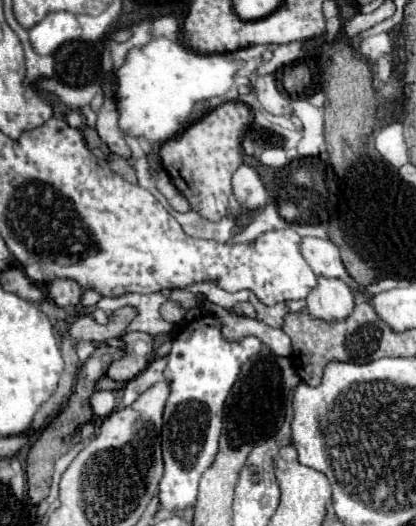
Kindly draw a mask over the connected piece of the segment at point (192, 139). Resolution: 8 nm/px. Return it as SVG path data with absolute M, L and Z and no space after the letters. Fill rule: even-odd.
M229 101L209 111L203 119L185 129L183 135L169 139L167 143L161 145L161 163L171 175L173 185L187 199L191 211L203 215L203 219L219 221L227 217L229 195L233 193L231 177L243 163L245 155L241 149L241 139L251 123L251 107L239 101Z

